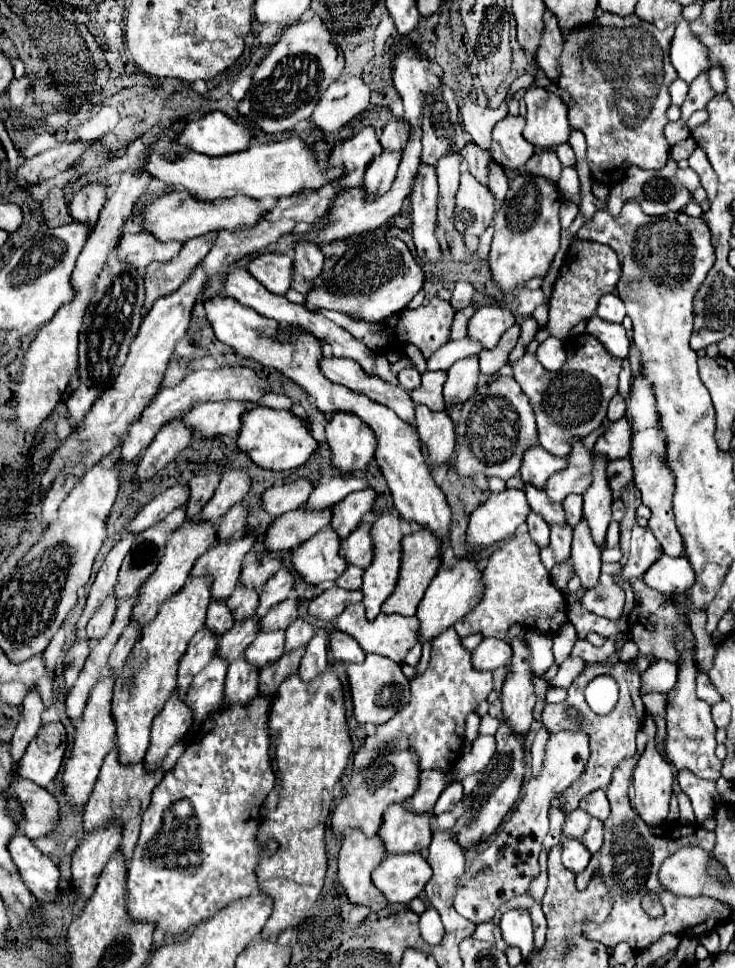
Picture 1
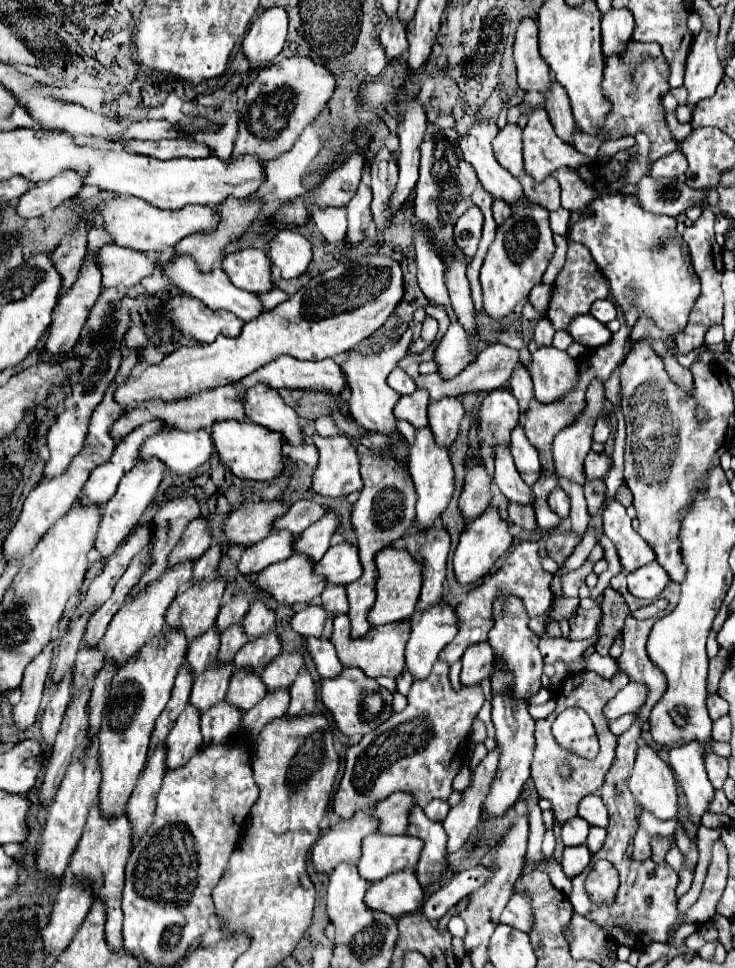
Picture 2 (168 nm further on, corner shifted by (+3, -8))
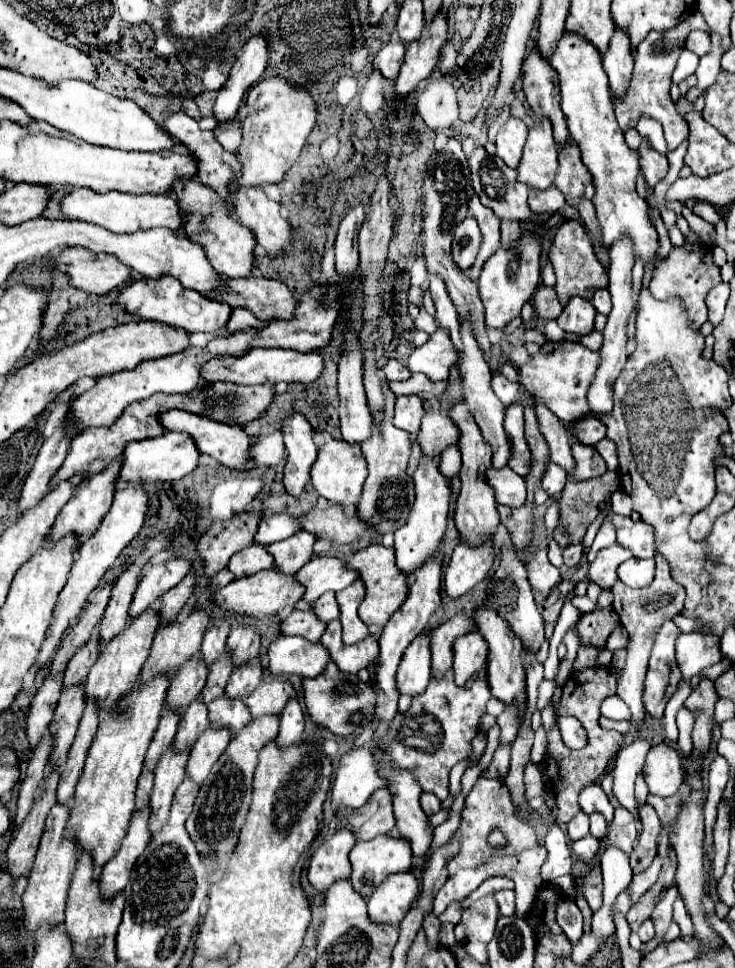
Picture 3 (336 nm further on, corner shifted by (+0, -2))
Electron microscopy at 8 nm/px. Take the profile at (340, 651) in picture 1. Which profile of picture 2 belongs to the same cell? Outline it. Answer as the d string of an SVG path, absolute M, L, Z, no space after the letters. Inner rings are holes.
M306 637L304 647L310 653L320 677L336 677L340 673L342 665L340 665L340 661L336 657L336 649L330 641L316 639L316 637Z

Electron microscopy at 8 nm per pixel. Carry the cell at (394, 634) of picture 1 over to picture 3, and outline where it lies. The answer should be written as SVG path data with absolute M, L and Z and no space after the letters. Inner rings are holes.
M335 619L327 625L327 631L323 633L321 643L329 649L331 659L339 665L341 671L357 673L375 663L379 655L379 637L381 637L381 629L373 635L367 635L363 641L355 645L345 645L341 641L341 621Z

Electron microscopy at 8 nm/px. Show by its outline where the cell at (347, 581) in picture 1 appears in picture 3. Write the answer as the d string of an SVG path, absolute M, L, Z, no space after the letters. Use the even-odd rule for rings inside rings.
M327 591L327 595L321 595L315 603L313 603L313 611L315 615L319 615L319 619L323 619L325 623L329 623L331 619L339 617L339 603L335 599L335 593Z

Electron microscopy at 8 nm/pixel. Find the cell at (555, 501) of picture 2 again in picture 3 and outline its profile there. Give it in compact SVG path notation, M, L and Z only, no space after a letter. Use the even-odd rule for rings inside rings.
M551 463L547 473L543 475L543 489L547 491L547 495L559 497L561 491L565 489L565 483L567 483L567 473L561 467L555 467L555 463Z

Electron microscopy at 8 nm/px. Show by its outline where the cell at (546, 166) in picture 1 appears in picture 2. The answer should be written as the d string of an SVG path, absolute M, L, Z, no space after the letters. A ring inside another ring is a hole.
M522 175L520 183L524 187L524 195L528 201L548 211L556 211L560 207L560 185L554 177L546 177L542 183L536 183L532 177Z

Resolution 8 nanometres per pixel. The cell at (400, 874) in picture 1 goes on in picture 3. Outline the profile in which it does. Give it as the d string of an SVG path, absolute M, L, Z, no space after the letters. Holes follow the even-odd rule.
M411 871L391 873L369 897L369 917L375 923L401 923L417 895L419 881Z

